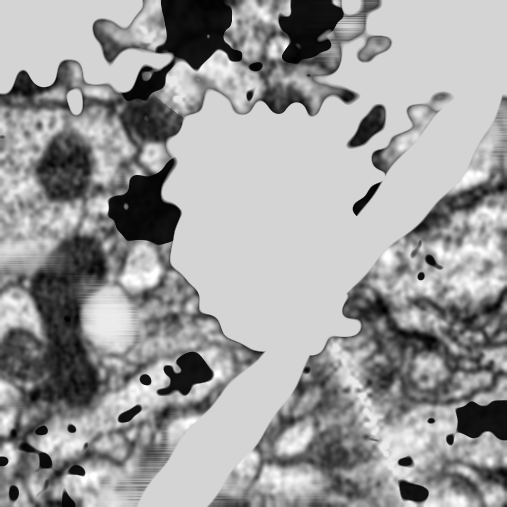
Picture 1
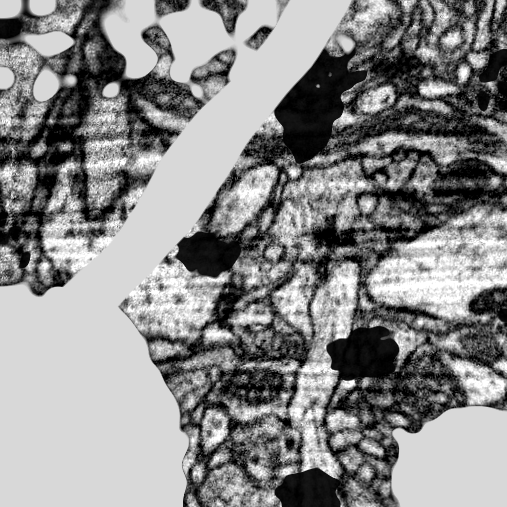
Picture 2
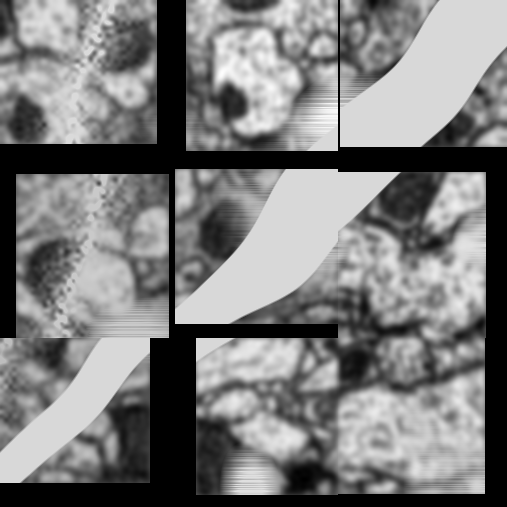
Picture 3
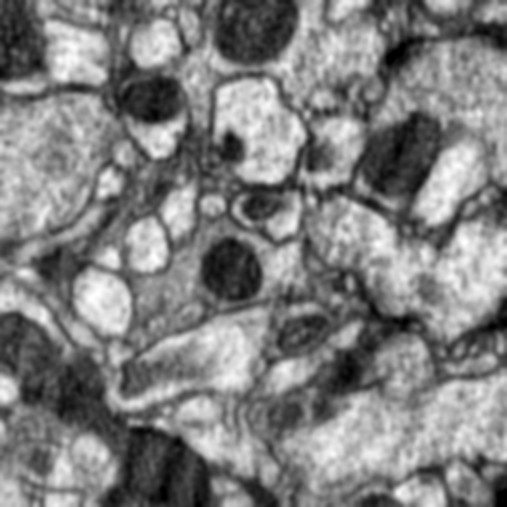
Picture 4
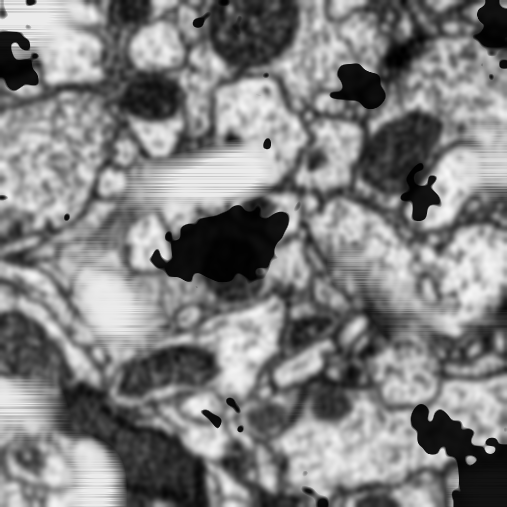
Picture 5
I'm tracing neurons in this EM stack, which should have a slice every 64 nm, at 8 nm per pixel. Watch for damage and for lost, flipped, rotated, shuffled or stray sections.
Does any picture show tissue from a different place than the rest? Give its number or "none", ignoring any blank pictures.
2

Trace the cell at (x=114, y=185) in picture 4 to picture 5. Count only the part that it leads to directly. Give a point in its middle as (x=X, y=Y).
(x=113, y=182)

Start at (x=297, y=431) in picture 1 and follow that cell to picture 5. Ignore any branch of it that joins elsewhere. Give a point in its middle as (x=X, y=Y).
(x=296, y=370)

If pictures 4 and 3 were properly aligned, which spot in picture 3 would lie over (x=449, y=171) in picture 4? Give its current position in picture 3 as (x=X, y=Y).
(x=458, y=189)

